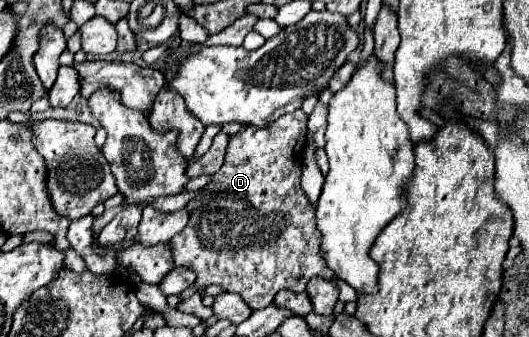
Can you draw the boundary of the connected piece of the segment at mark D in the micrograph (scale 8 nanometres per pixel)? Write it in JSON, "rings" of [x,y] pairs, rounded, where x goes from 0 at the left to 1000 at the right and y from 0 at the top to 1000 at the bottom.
{"rings":[[[560,323],[495,383],[465,371],[446,401],[435,401],[423,490],[401,519],[401,537],[355,596],[352,620],[359,626],[359,656],[321,715],[329,786],[371,810],[371,834],[340,869],[340,887],[363,881],[378,852],[420,846],[423,864],[450,869],[473,917],[499,917],[533,858],[571,869],[590,822],[609,822],[616,834],[635,822],[616,774],[609,774],[609,691],[597,668],[597,614],[567,555],[567,460],[578,424],[578,353],[582,341]]]}

